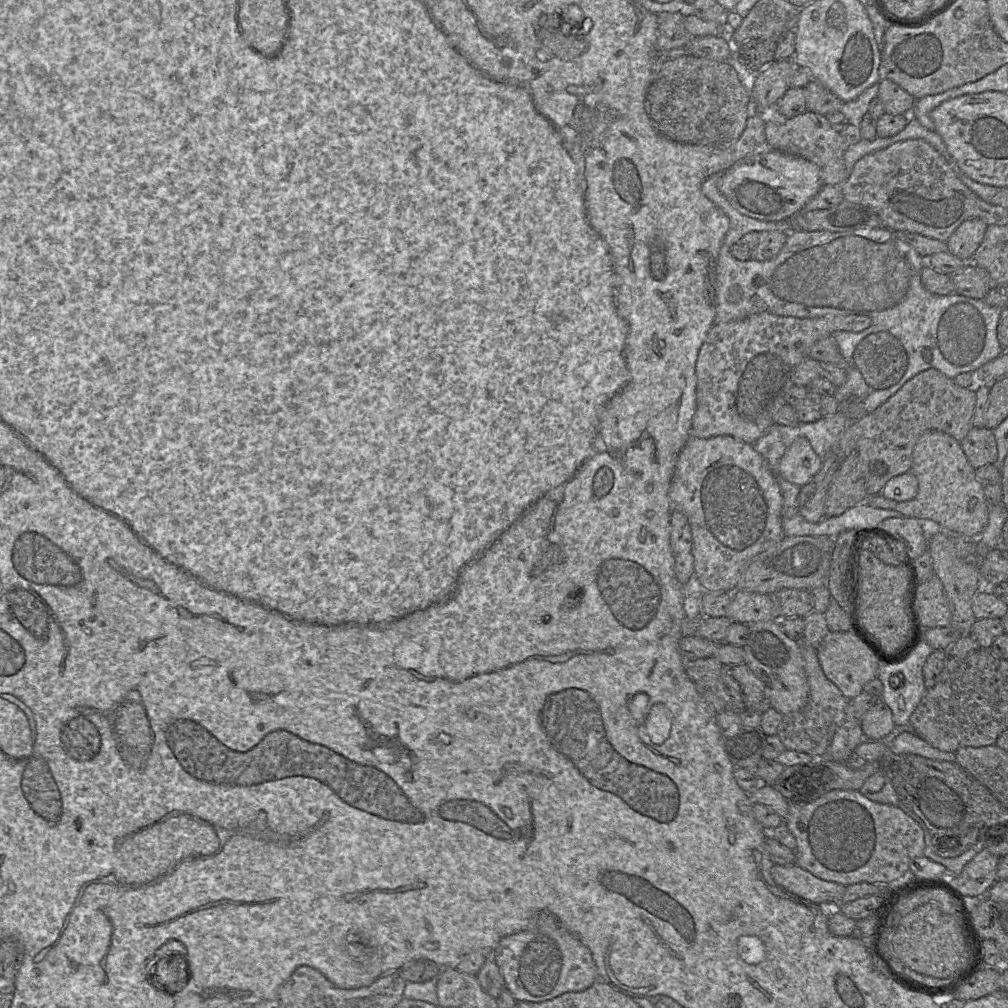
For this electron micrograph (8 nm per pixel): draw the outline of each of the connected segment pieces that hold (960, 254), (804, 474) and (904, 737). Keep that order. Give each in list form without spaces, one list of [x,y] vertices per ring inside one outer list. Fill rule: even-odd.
[[[974,217],[962,222],[947,241],[948,251],[963,261],[972,262],[973,255],[981,244],[987,224]]]
[[[805,437],[798,438],[781,458],[778,473],[787,481],[802,487],[820,470],[822,459]]]
[[[900,733],[890,743],[889,751],[894,754],[912,754],[937,761],[955,762],[955,753],[941,751],[915,733]]]

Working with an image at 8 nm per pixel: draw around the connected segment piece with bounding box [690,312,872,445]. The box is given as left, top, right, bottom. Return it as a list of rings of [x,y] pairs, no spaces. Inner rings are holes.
[[[762,312],[740,321],[714,324],[696,362],[696,412],[690,436],[731,436],[752,445],[767,433],[779,408],[787,404],[794,371],[811,347],[837,331],[862,332],[871,323],[865,315],[796,318]]]

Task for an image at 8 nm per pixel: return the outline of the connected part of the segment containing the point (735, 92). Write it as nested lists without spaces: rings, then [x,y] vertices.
[[[695,55],[665,59],[657,67],[650,84],[645,109],[656,130],[664,137],[679,143],[709,146],[726,146],[736,141],[743,133],[750,116],[748,104],[751,94],[741,82],[738,72],[730,61],[716,61]]]

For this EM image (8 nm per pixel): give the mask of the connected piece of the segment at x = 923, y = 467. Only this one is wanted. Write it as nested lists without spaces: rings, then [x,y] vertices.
[[[941,431],[924,433],[912,452],[910,472],[918,481],[916,496],[905,502],[896,502],[881,494],[867,496],[866,502],[874,508],[895,510],[905,517],[923,522],[927,527],[940,527],[961,536],[978,538],[988,524],[989,505],[984,496],[984,486],[977,480],[961,443]]]

